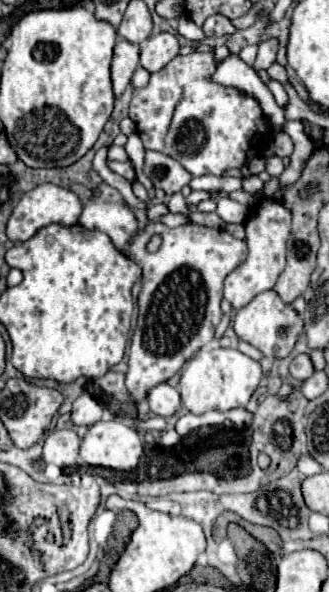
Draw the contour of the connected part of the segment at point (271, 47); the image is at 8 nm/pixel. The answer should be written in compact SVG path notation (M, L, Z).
M269 38L269 40L263 40L259 44L259 52L257 52L257 60L253 64L255 70L267 70L273 62L275 62L275 56L277 56L277 46L279 46L279 38Z

